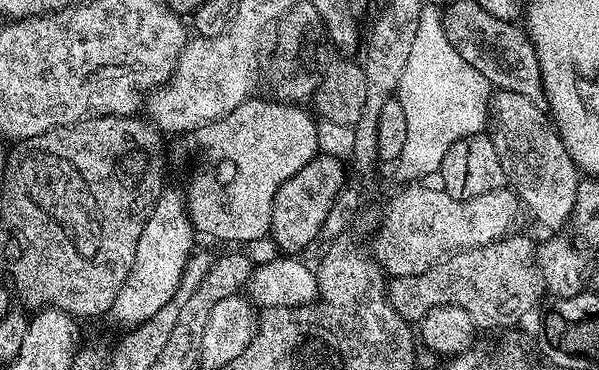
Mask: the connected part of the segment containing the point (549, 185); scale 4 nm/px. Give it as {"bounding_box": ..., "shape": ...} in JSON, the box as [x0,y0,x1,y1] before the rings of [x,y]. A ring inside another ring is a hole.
{"bounding_box":[491,90,579,232],"shape":[[[498,90],[491,99],[491,138],[501,160],[505,162],[507,183],[516,191],[522,204],[533,213],[545,227],[550,227],[551,232],[560,232],[561,226],[568,224],[573,218],[575,209],[576,189],[579,182],[579,168],[561,140],[554,120],[547,114],[546,108],[541,107],[536,98],[529,98],[522,93]]]}

